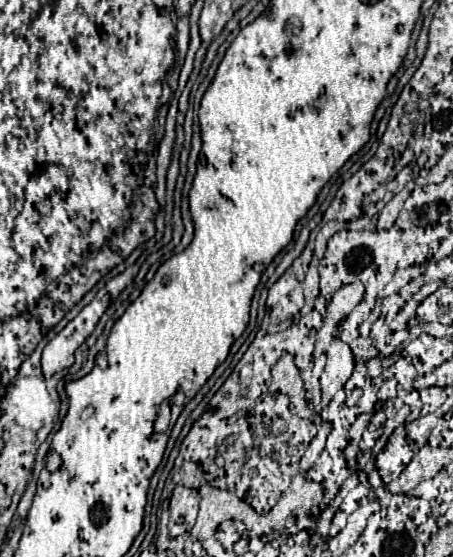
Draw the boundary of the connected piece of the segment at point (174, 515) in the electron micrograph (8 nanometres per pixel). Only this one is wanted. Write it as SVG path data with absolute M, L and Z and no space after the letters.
M177 486L170 499L169 535L175 538L190 532L198 515L199 493L197 489Z

